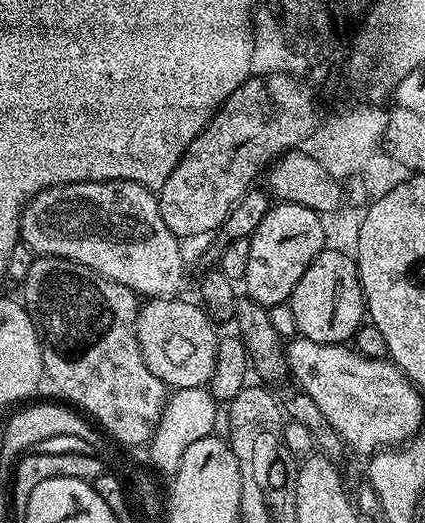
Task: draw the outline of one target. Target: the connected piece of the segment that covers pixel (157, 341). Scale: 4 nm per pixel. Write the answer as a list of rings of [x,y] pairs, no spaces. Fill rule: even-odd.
[[[149,299],[141,305],[137,320],[137,340],[148,370],[174,390],[205,387],[211,381],[220,339],[216,334],[217,327],[205,309],[184,299]]]

